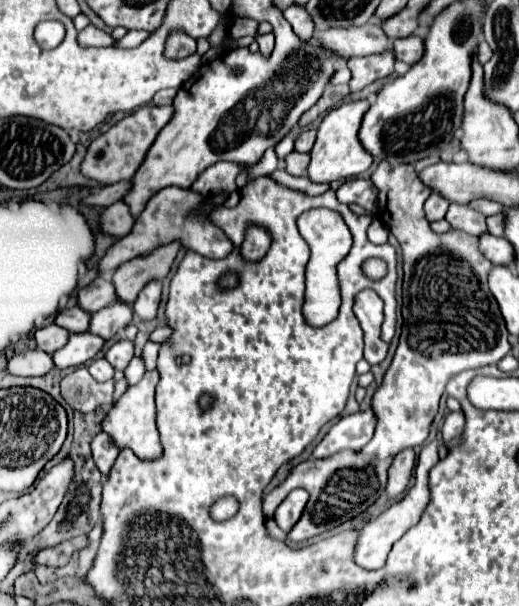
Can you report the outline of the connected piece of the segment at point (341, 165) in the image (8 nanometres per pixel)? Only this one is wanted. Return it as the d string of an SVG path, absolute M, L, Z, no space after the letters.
M356 100L356 102L346 102L324 116L324 120L318 126L316 144L310 150L312 160L308 166L308 178L312 182L334 182L342 178L352 178L370 168L372 154L366 152L366 148L362 148L358 140L358 130L368 108L370 108L368 100Z

